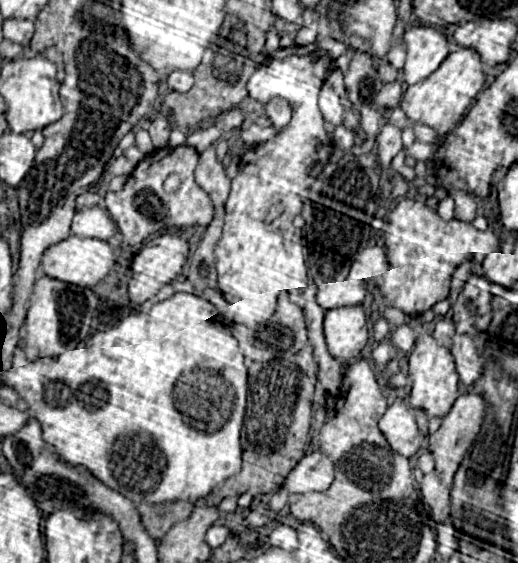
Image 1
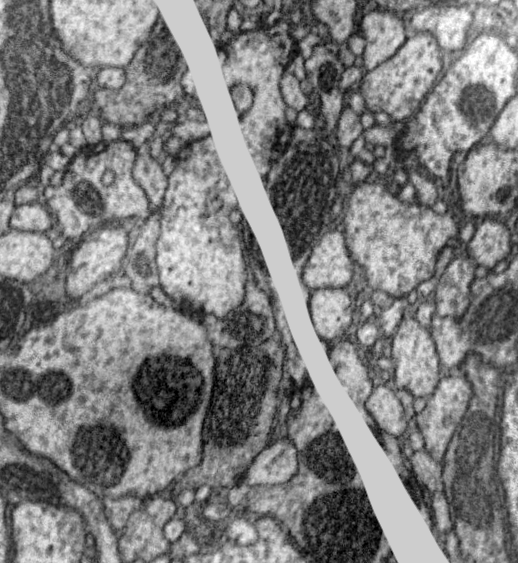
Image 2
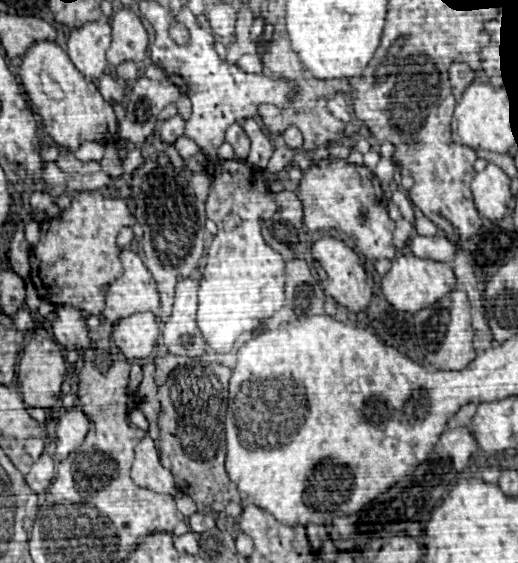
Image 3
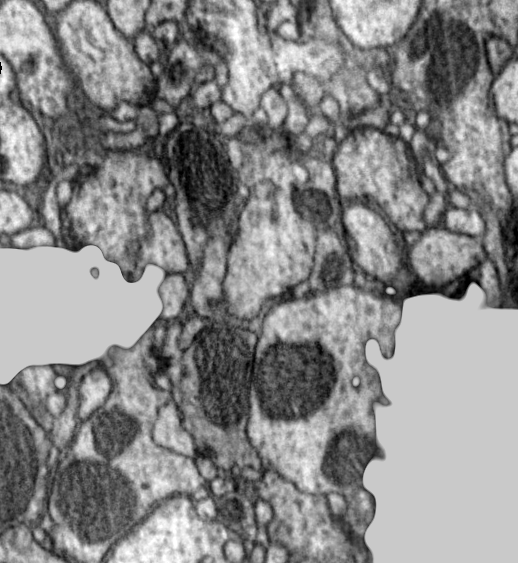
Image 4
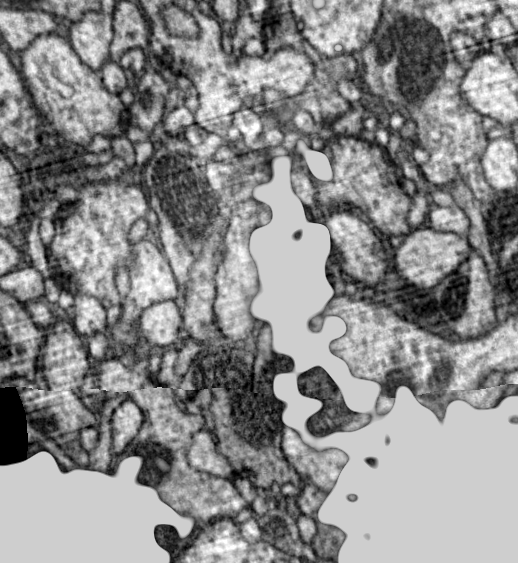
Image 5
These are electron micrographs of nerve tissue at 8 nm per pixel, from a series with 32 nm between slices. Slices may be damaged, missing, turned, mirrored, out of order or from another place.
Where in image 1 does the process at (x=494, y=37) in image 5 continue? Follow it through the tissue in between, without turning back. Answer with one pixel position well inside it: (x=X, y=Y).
(x=21, y=31)

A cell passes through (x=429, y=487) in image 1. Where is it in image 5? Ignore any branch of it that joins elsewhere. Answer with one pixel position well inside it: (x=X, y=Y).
(x=100, y=459)

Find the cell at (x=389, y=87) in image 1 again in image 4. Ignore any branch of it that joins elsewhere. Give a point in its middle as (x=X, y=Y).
(x=147, y=51)

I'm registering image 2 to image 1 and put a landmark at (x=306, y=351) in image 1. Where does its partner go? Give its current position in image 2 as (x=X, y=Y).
(x=273, y=340)

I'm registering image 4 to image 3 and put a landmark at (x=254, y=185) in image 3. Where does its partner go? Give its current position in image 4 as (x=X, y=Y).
(x=289, y=152)

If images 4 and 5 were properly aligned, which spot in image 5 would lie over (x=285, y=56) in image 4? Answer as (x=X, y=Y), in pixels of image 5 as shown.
(x=253, y=73)

